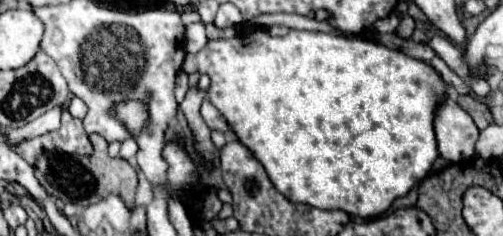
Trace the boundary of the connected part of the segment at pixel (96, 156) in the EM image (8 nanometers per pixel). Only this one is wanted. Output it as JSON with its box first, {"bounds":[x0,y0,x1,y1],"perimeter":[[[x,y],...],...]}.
{"bounds":[37,134,137,208],"perimeter":[[[91,134],[91,144],[95,148],[95,152],[91,156],[69,156],[69,154],[47,154],[43,156],[37,164],[37,178],[39,182],[45,186],[45,190],[55,196],[61,198],[63,202],[75,202],[75,204],[95,204],[99,200],[103,200],[109,194],[117,194],[127,208],[135,206],[135,188],[137,188],[137,172],[135,168],[121,158],[109,158],[107,152],[107,140],[103,136]]]}

